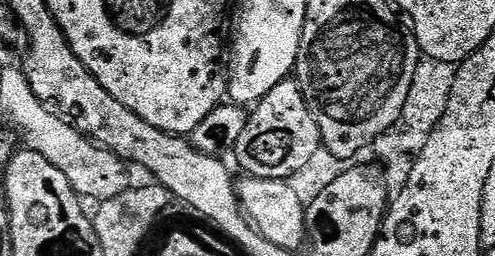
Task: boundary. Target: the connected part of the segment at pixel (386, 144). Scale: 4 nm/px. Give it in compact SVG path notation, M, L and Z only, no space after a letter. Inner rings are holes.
M425 58L418 63L415 78L412 79L411 91L401 111L401 119L372 143L371 153L373 152L375 157L397 160L409 155L409 157L415 156L421 151L446 110L455 72L454 65L440 63L437 60Z

